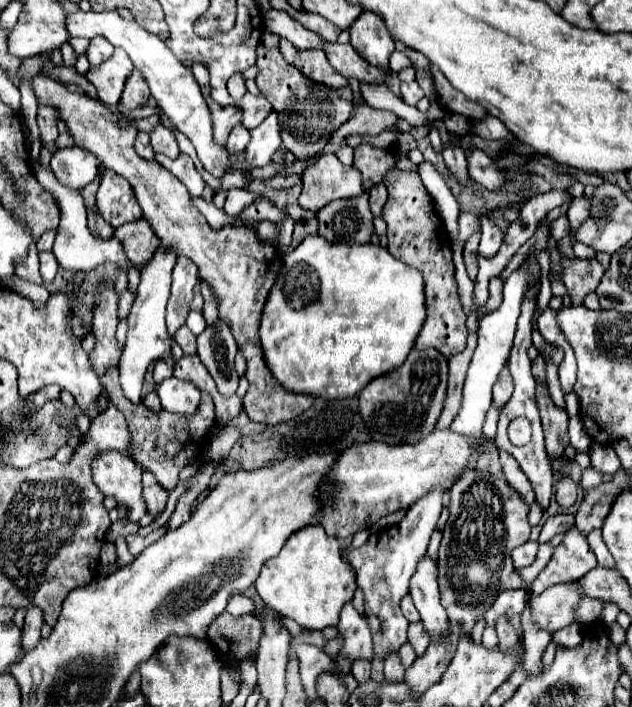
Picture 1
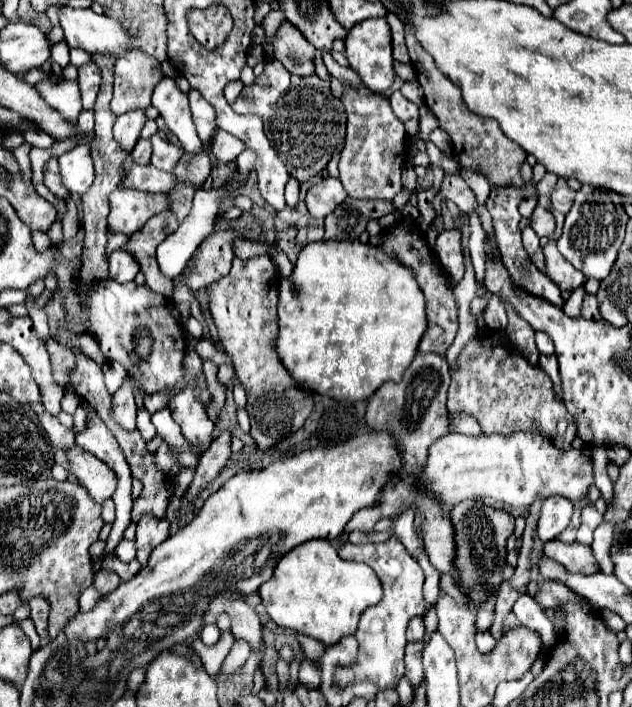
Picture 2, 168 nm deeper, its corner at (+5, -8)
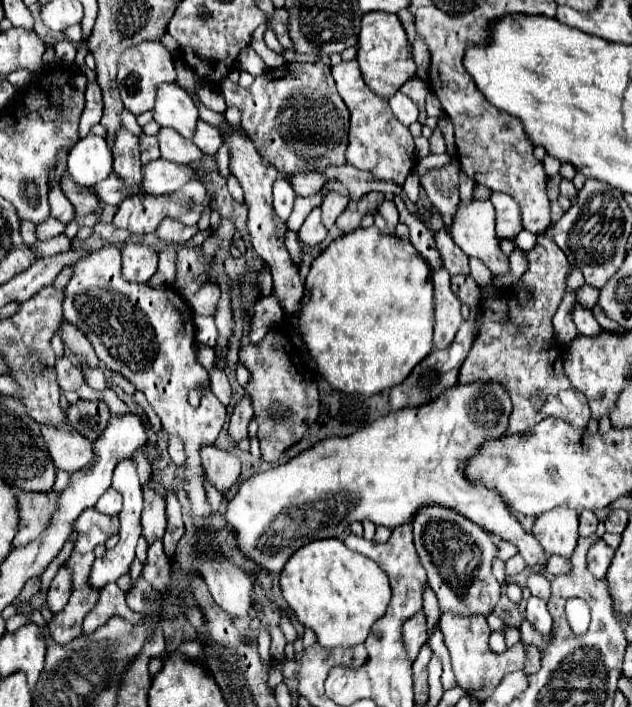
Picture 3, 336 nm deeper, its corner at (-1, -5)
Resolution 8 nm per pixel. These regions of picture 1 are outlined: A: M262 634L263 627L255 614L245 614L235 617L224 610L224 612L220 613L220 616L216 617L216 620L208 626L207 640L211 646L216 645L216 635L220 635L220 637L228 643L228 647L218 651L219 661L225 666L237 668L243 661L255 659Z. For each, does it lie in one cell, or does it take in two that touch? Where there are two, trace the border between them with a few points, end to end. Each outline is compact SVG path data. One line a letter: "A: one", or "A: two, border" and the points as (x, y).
A: one

